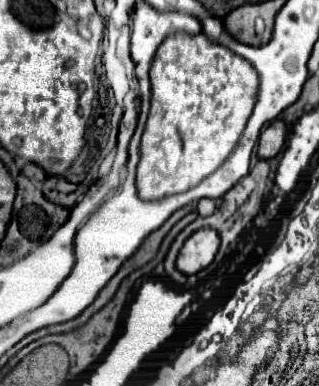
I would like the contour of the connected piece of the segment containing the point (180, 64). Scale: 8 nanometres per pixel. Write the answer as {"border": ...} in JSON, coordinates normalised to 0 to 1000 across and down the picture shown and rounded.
{"border":[[[549,83],[511,104],[480,166],[473,166],[473,285],[442,358],[442,420],[429,435],[429,487],[442,518],[505,518],[511,508],[567,503],[611,487],[636,461],[699,425],[718,394],[737,383],[768,316],[799,275],[812,202],[806,187],[730,140],[718,124],[674,114],[661,98],[630,88]]]}

